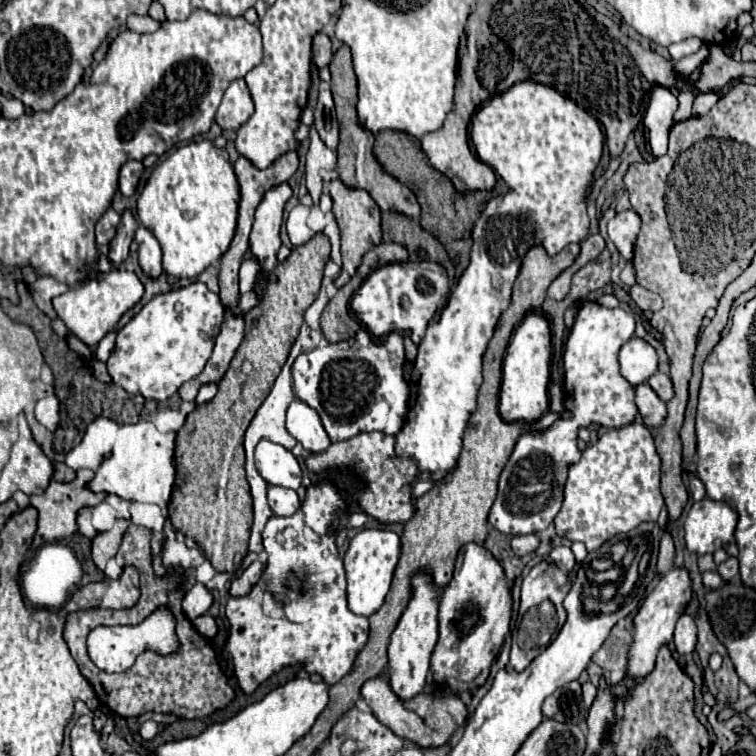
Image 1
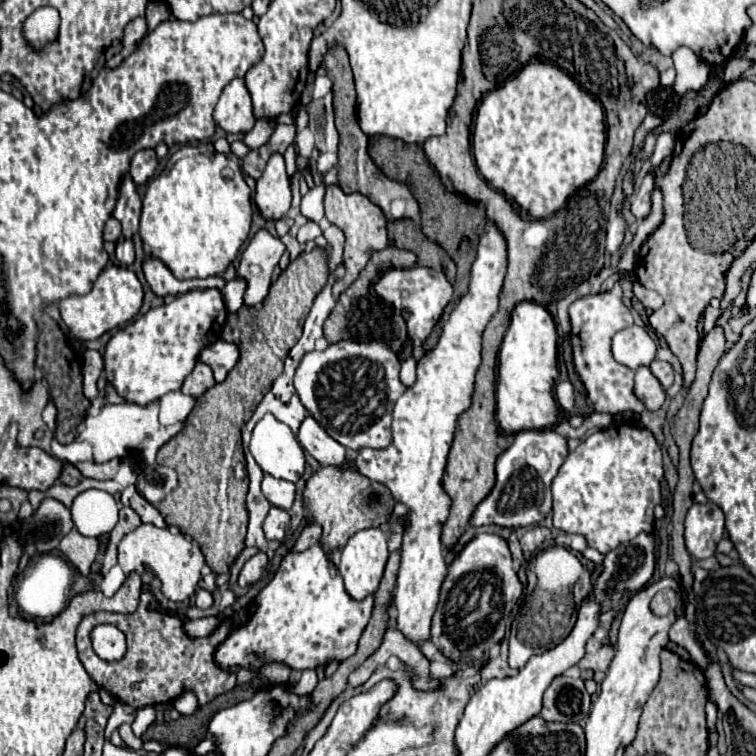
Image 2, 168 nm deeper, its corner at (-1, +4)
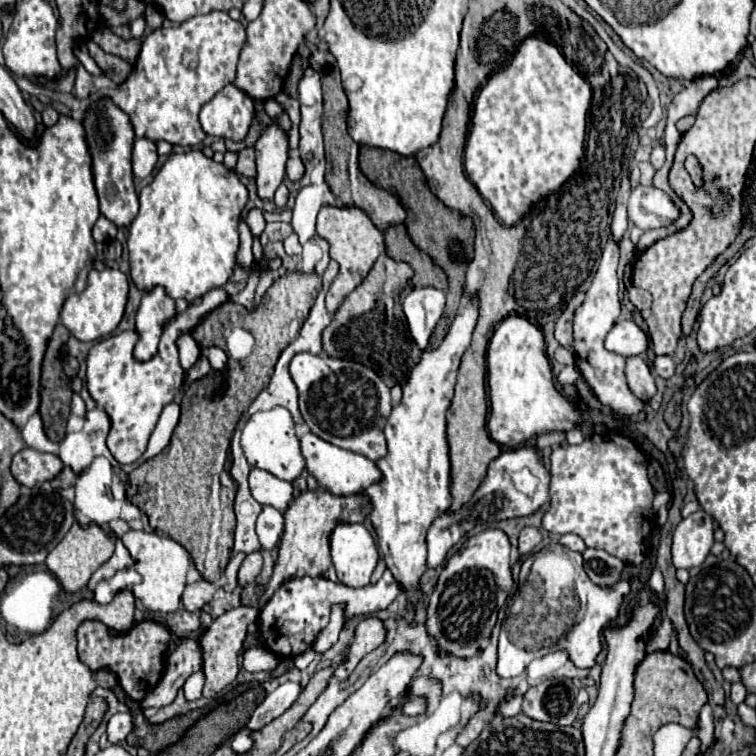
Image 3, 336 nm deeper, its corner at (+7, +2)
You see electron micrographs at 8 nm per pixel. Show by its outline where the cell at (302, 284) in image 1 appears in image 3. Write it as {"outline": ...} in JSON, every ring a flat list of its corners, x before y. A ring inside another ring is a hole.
{"outline":[[291,271,269,287,255,309,239,311,241,305,227,301,227,315,225,305,207,315,205,321,221,321,221,327,225,327,221,335,227,335,241,323,243,329,253,333,255,349,239,365,227,367,227,371,221,373,213,373,211,379,207,377,205,381,187,385,181,401,181,419,171,437,171,443,159,455,129,473,129,483,133,487,141,483,151,485,151,491,137,493,137,497,133,497,133,501,143,503,137,507,149,517,149,525,181,543,191,553,197,571,207,581,217,581,221,577,233,549,236,526,234,503,223,503,220,494,220,473,229,456,233,431,241,413,269,385,281,351,293,339,291,323,307,317,319,289,321,277,317,273]]}

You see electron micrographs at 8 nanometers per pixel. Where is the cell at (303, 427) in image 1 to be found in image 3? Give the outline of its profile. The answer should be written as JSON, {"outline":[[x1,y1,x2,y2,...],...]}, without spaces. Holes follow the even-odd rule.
{"outline":[[313,433,301,435,299,441,301,441,301,451,303,451,303,457,305,457,305,467,307,467,307,471,319,481,321,487,329,489,329,491,335,493,335,495,351,495,351,493,363,491,363,489,367,489,371,483,375,483,375,481,381,479,381,471,375,467,373,461,369,461,369,459,363,457,363,455,357,455,357,453,353,453,353,451,335,447,335,445,319,439,319,437,313,435]]}

